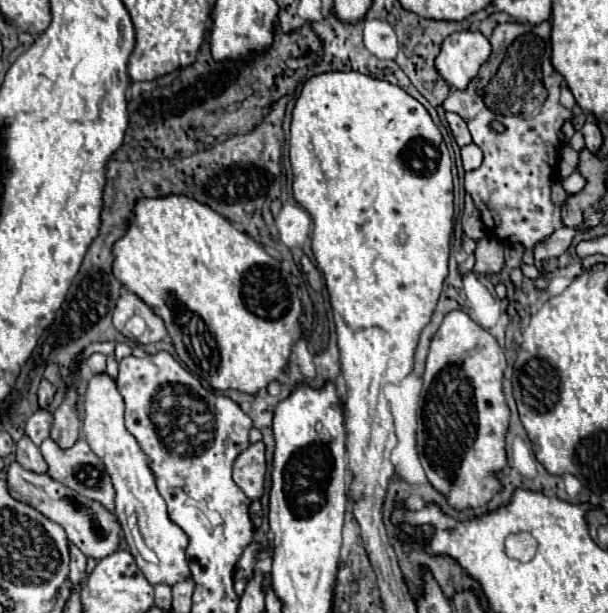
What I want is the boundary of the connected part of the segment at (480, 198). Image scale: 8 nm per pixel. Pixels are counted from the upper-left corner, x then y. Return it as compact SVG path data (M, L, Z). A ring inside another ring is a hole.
M547 22L541 26L499 24L489 38L493 52L479 68L479 74L469 82L467 90L451 88L443 102L447 112L459 114L467 122L473 142L483 150L483 164L477 170L465 172L465 190L471 194L485 228L501 244L523 244L527 250L533 250L555 230L563 228L561 208L551 202L551 186L559 158L557 132L563 122L571 118L571 112L559 106L559 84L563 76L549 60L549 32L551 26ZM527 60L537 60L541 64L541 80L547 90L547 98L537 116L525 116L519 112L523 106L521 96L525 94ZM495 120L505 126L505 132L493 130L491 124Z

